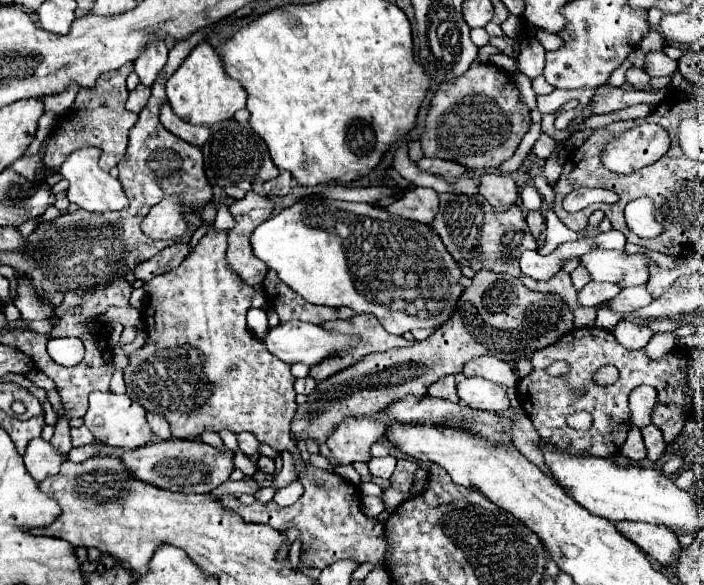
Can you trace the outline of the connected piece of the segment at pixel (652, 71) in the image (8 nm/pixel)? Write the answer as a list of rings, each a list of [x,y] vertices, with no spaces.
[[[662,51],[660,53],[648,53],[646,61],[644,61],[644,71],[650,77],[664,77],[664,75],[672,75],[678,69],[678,63],[668,59]]]

